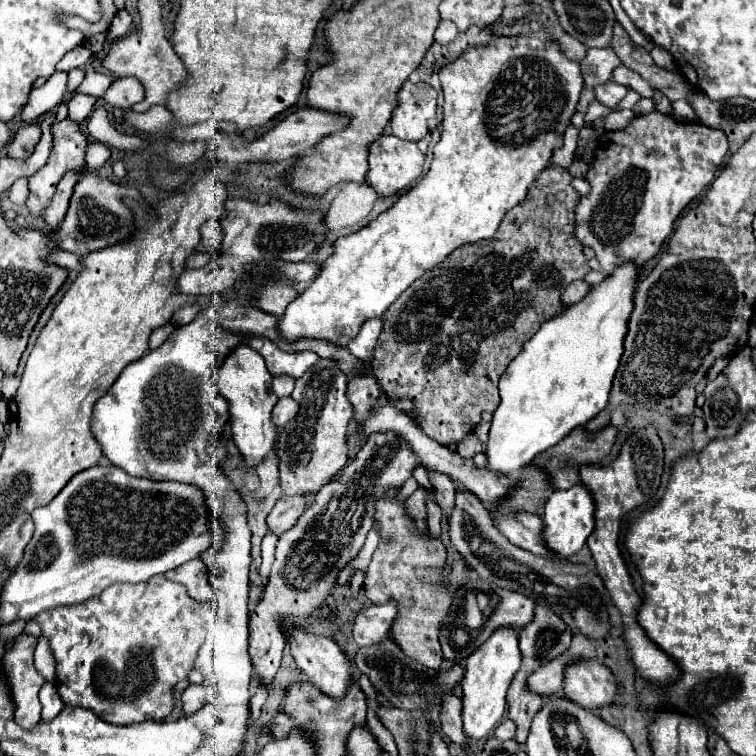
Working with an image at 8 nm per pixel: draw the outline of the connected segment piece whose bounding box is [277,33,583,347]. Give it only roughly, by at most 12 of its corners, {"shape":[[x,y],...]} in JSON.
{"shape":[[543,33],[441,69],[429,173],[277,321],[347,347],[551,163],[583,77]]}

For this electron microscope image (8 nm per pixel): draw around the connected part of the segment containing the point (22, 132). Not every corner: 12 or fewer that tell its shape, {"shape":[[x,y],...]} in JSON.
{"shape":[[39,125],[21,127],[7,155],[27,159],[41,139]]}

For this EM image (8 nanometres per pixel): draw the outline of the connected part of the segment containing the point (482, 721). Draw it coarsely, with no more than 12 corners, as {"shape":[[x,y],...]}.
{"shape":[[499,627],[465,659],[463,731],[487,737],[521,667],[519,631]]}

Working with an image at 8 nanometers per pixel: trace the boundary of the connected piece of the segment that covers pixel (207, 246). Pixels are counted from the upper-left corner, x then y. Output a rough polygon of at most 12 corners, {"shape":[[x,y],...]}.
{"shape":[[207,221],[201,229],[201,253],[221,253],[223,231],[219,221]]}

